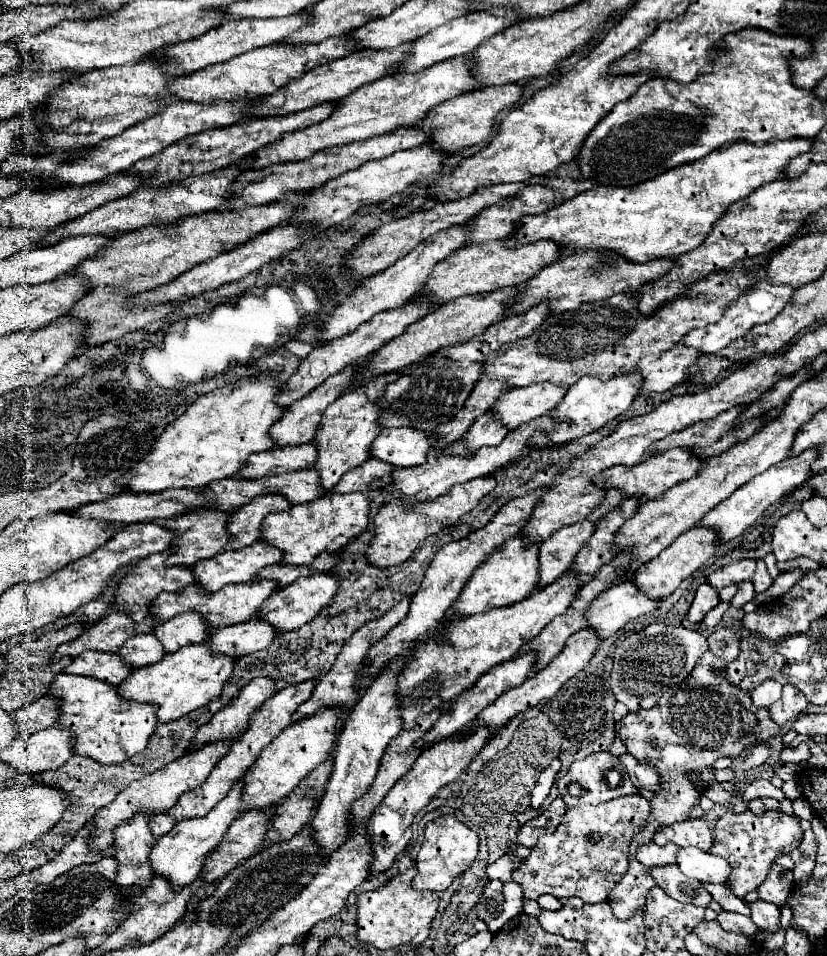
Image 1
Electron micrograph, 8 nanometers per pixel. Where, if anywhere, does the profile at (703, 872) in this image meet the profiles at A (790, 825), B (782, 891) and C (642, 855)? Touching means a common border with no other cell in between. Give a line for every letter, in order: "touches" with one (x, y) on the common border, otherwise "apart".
A: touches (727, 861)
B: apart
C: touches (676, 855)

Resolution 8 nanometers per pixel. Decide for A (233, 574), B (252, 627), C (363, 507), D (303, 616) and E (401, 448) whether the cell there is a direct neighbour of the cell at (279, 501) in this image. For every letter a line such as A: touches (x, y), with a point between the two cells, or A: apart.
A: touches (245, 547)
B: apart
C: touches (268, 516)
D: apart
E: apart

